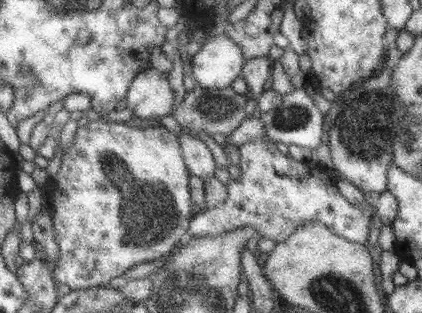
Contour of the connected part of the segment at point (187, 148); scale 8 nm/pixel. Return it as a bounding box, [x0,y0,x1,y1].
[180,131,217,179]

